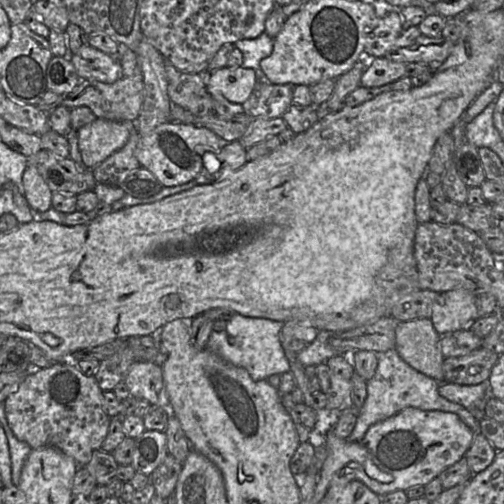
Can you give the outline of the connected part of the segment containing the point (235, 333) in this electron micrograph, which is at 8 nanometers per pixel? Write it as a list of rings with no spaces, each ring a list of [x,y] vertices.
[[[233,314],[225,331],[211,333],[206,349],[234,366],[244,368],[254,381],[267,380],[272,375],[281,376],[291,371],[280,337],[284,324],[282,321]]]

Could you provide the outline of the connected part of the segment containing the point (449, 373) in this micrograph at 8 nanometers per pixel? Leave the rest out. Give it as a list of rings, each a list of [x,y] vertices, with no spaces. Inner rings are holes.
[[[479,347],[466,355],[444,358],[443,383],[477,385],[487,381],[499,354]]]

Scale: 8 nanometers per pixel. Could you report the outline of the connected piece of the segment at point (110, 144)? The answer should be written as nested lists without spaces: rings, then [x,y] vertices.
[[[96,118],[79,128],[76,132],[83,163],[94,168],[121,149],[132,133],[130,122]]]

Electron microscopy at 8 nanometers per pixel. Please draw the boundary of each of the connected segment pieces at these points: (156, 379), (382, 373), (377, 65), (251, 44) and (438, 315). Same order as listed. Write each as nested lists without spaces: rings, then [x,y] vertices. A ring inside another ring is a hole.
[[[151,362],[134,363],[124,380],[131,396],[144,399],[152,406],[170,410],[162,367]]]
[[[395,348],[375,354],[377,355],[378,365],[374,376],[366,381],[367,397],[361,409],[357,412],[354,429],[347,440],[351,442],[361,440],[371,425],[387,419],[408,407],[455,413],[474,433],[478,432],[479,420],[474,413],[462,405],[442,397],[438,392],[440,383],[412,368],[399,356]]]
[[[386,57],[367,58],[360,85],[367,88],[392,83],[406,76],[406,63]]]
[[[264,31],[257,38],[241,39],[234,43],[243,54],[243,68],[255,71],[256,79],[261,83],[270,83],[260,68],[260,61],[268,57],[273,51],[273,38]]]
[[[462,288],[439,294],[432,306],[430,320],[440,336],[469,328],[479,318],[476,296]]]

